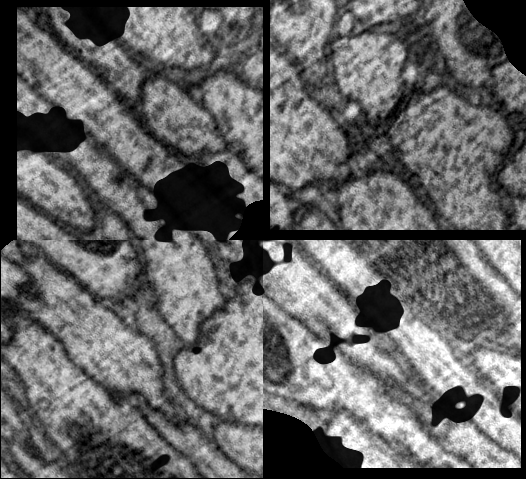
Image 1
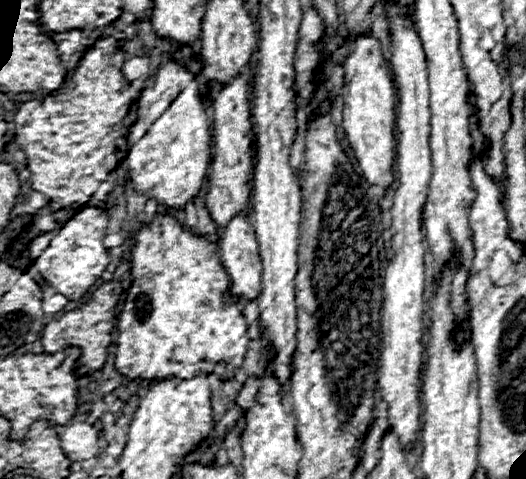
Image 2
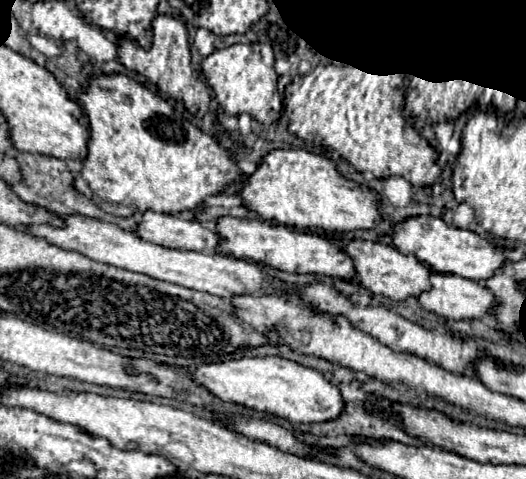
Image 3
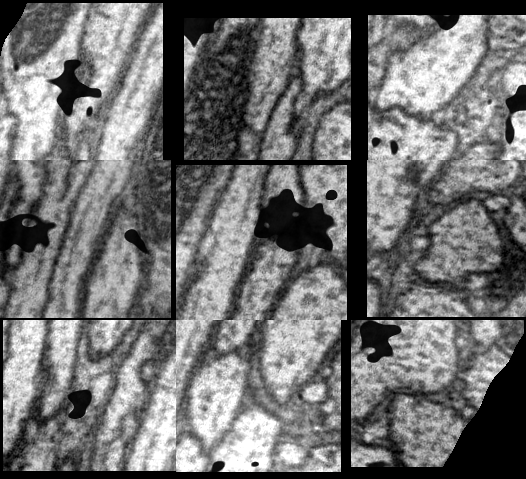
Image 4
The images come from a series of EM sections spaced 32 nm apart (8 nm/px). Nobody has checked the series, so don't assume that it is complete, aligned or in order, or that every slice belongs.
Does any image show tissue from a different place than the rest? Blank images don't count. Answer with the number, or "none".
none

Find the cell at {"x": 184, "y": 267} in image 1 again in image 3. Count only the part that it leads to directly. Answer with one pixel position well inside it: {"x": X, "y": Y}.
{"x": 42, "y": 118}

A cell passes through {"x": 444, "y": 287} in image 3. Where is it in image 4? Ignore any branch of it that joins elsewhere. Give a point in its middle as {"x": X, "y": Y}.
{"x": 185, "y": 463}

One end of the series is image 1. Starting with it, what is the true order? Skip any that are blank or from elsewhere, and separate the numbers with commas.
1, 4, 2, 3

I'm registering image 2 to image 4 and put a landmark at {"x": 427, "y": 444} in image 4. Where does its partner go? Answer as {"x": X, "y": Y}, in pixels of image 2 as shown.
{"x": 17, "y": 50}

